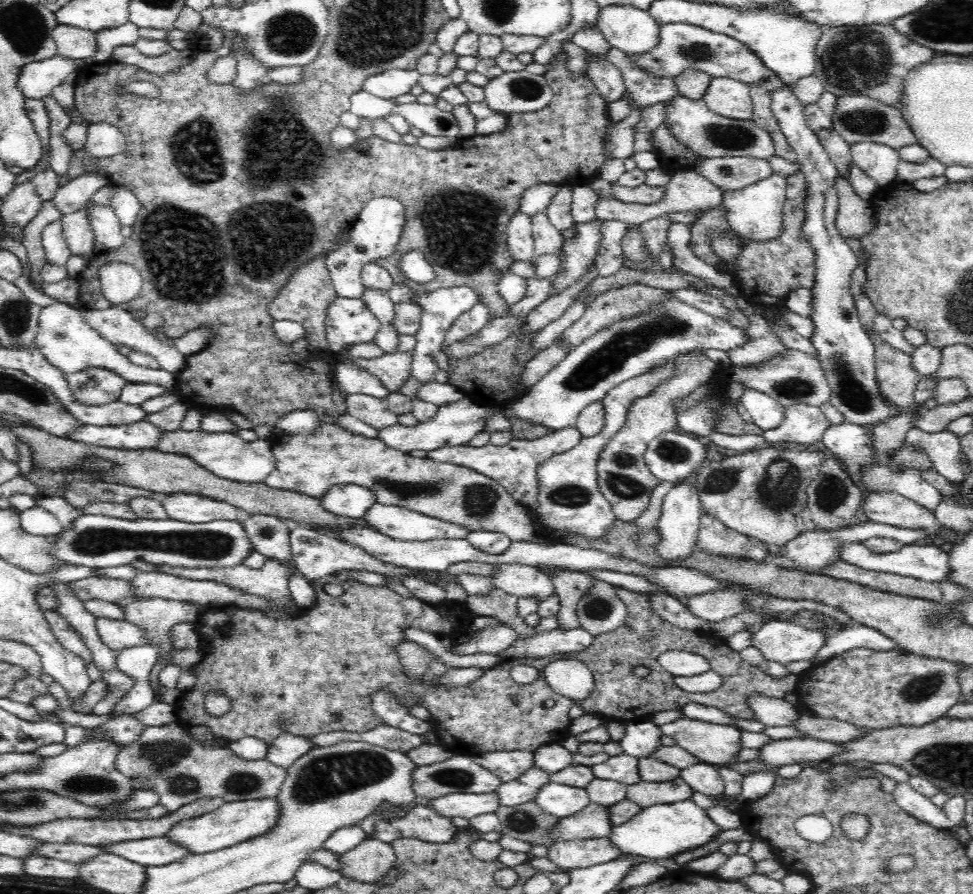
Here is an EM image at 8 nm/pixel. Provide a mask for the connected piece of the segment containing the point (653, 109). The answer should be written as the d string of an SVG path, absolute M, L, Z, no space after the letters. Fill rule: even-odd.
M670 101L657 102L656 104L647 106L643 110L635 134L635 152L654 151L654 145L652 145L652 132L654 132L659 125L666 122L666 104L670 104Z

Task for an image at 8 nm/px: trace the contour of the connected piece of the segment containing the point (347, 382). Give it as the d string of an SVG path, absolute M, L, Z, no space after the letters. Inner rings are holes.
M350 361L336 364L336 379L337 386L344 395L366 394L375 398L386 398L390 394L380 379Z

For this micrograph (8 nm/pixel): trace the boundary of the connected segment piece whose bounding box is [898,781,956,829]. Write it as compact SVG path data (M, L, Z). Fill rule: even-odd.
M906 781L898 792L899 798L903 804L904 812L925 823L931 823L937 829L950 829L955 826L955 822L948 818L948 815L936 806L931 798L916 792L910 783Z

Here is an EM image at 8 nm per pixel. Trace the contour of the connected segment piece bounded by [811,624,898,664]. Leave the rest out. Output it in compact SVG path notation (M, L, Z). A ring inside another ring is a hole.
M861 624L848 626L837 630L834 636L828 638L826 644L816 652L811 662L824 663L836 656L845 654L854 648L870 648L877 651L891 651L898 649L898 643L886 635Z

